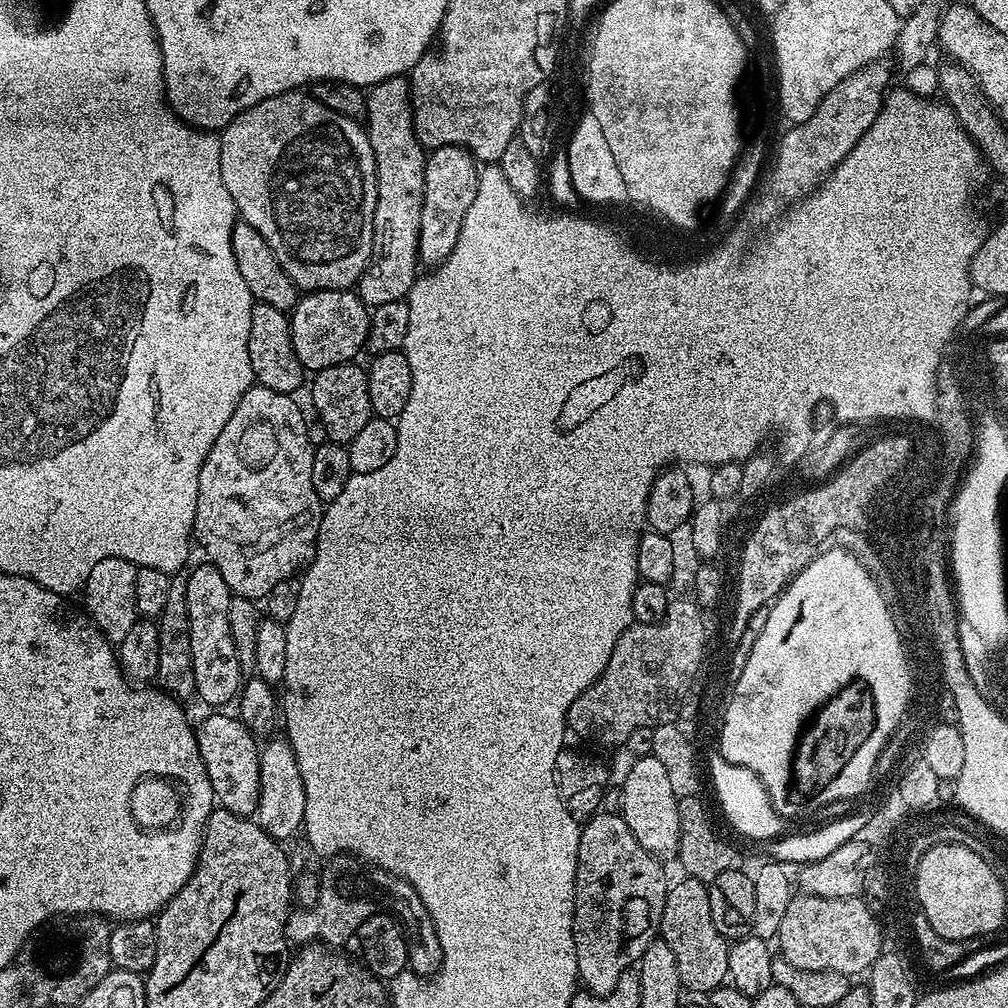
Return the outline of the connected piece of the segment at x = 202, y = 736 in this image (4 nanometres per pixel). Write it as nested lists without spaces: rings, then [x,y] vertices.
[[[232,714],[206,717],[201,722],[200,728],[198,724],[195,733],[200,757],[206,774],[210,778],[215,803],[239,816],[251,817],[260,807],[260,753],[262,748],[258,743],[258,738],[239,718]]]

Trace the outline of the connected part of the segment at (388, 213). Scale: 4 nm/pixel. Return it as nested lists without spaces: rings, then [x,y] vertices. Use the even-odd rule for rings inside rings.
[[[395,76],[371,85],[367,93],[368,111],[366,131],[370,150],[374,154],[376,167],[376,205],[372,211],[372,253],[368,267],[358,281],[358,295],[369,309],[386,306],[386,302],[405,299],[416,286],[420,264],[420,227],[422,226],[422,202],[426,190],[426,149],[418,142],[412,121],[412,97],[410,84],[404,76]]]

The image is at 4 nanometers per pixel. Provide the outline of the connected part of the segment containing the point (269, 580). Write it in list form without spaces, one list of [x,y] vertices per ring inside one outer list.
[[[259,386],[249,388],[248,393],[238,402],[234,414],[230,414],[230,422],[226,422],[226,426],[222,426],[222,434],[218,434],[210,454],[206,454],[206,462],[202,462],[200,467],[194,536],[197,541],[200,539],[200,544],[204,547],[205,554],[208,555],[205,557],[215,564],[222,574],[222,578],[226,578],[228,589],[238,596],[249,598],[267,597],[269,590],[274,586],[278,586],[278,582],[291,580],[297,573],[307,568],[316,553],[316,539],[320,533],[322,501],[314,490],[314,478],[310,478],[310,462],[312,461],[314,445],[308,441],[308,435],[306,434],[306,416],[300,413],[299,406],[292,400],[295,399],[286,392],[275,392],[269,388]]]

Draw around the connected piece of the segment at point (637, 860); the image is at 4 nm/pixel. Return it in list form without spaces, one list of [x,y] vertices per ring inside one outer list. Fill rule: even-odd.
[[[597,811],[597,816],[592,816],[588,821],[583,821],[580,830],[580,841],[578,842],[578,854],[576,855],[576,901],[574,902],[574,922],[572,923],[572,933],[574,934],[574,950],[576,951],[576,974],[579,983],[589,992],[599,992],[601,994],[608,992],[618,982],[618,978],[623,972],[629,971],[641,958],[650,946],[653,940],[657,939],[658,929],[660,926],[660,915],[664,899],[670,887],[669,881],[664,881],[664,872],[660,869],[661,861],[652,853],[648,852],[634,838],[630,826],[626,826],[623,815],[616,815],[606,811]]]

